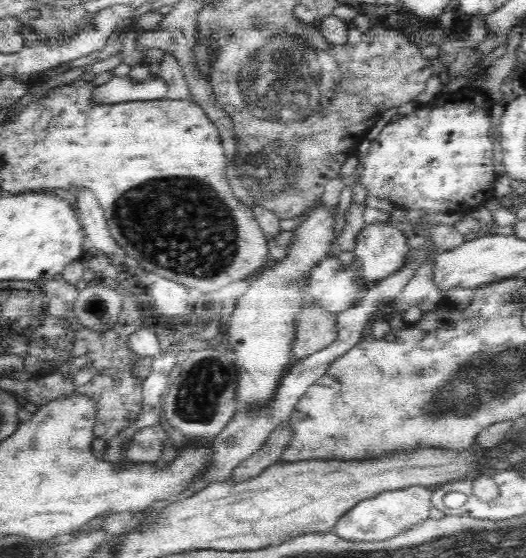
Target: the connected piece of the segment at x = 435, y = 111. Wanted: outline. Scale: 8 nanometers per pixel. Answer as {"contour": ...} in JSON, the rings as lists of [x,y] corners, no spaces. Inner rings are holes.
{"contour":[[[464,87],[460,88],[457,92],[439,93],[432,101],[425,105],[419,104],[414,111],[410,111],[407,115],[399,115],[392,121],[388,122],[384,128],[378,133],[378,137],[374,141],[364,143],[360,150],[360,166],[358,173],[361,175],[360,181],[366,187],[367,191],[370,191],[372,195],[386,199],[395,207],[408,209],[427,209],[428,214],[434,213],[468,213],[469,210],[477,205],[482,205],[486,199],[488,199],[493,191],[494,184],[499,178],[498,174],[494,170],[494,142],[497,138],[497,127],[492,125],[492,119],[490,119],[489,110],[492,107],[492,102],[487,97],[484,91],[477,89],[476,87]]]}

